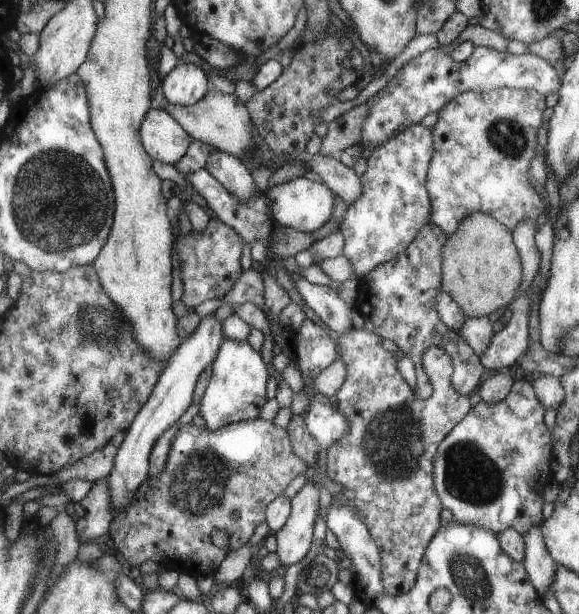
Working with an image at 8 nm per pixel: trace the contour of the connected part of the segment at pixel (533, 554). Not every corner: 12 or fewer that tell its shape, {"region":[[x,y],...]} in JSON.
{"region":[[539,532],[522,536],[521,564],[533,588],[545,596],[553,584],[555,564]]}

